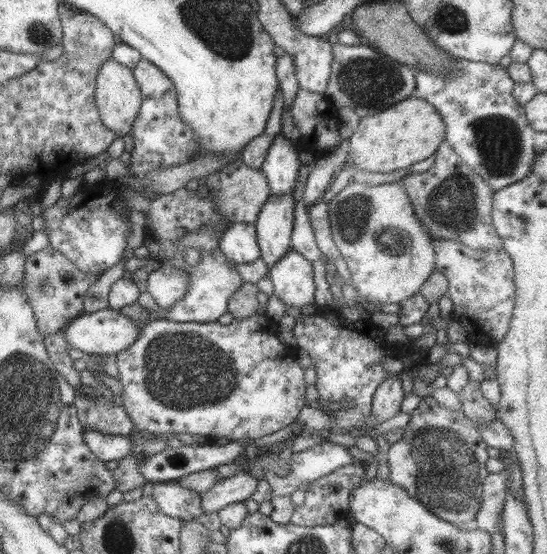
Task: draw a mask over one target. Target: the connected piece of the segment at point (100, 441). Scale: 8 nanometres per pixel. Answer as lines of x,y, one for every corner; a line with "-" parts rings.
84,428
82,439
92,455
100,461
118,461
126,454
139,454
139,450
130,444
127,436
103,434
94,428

